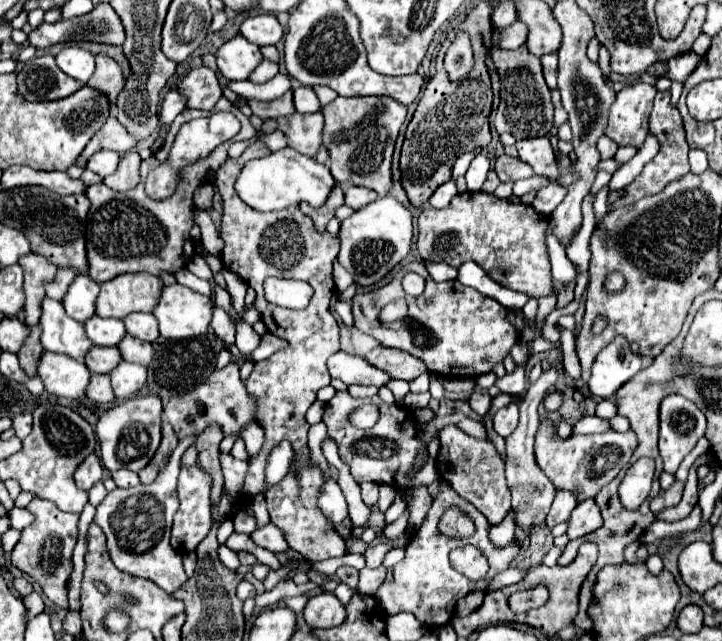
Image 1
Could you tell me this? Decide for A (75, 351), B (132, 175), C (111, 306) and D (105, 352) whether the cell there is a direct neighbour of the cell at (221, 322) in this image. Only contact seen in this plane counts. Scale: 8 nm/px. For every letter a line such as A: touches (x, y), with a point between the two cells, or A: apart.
A: apart
B: apart
C: apart
D: apart

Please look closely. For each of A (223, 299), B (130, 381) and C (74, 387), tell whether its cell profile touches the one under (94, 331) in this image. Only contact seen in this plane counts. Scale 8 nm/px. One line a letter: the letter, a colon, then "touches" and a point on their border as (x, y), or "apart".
A: apart
B: apart
C: apart

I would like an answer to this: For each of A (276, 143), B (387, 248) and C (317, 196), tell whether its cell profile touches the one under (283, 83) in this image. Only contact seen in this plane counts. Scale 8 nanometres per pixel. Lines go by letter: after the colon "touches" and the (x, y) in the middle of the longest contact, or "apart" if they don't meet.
A: apart
B: apart
C: apart

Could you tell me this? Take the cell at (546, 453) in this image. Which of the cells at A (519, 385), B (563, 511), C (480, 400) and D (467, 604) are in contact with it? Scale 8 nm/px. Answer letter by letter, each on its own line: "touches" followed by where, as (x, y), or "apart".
A: apart
B: touches (569, 489)
C: apart
D: apart

